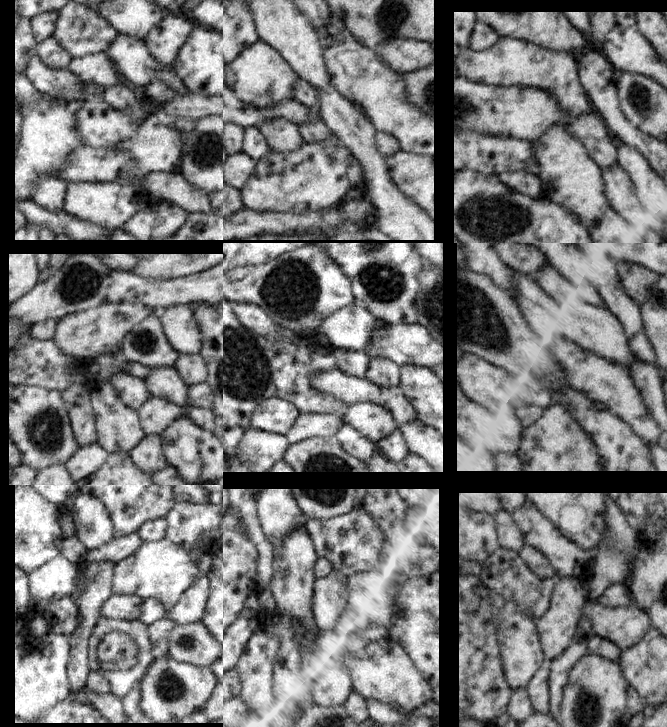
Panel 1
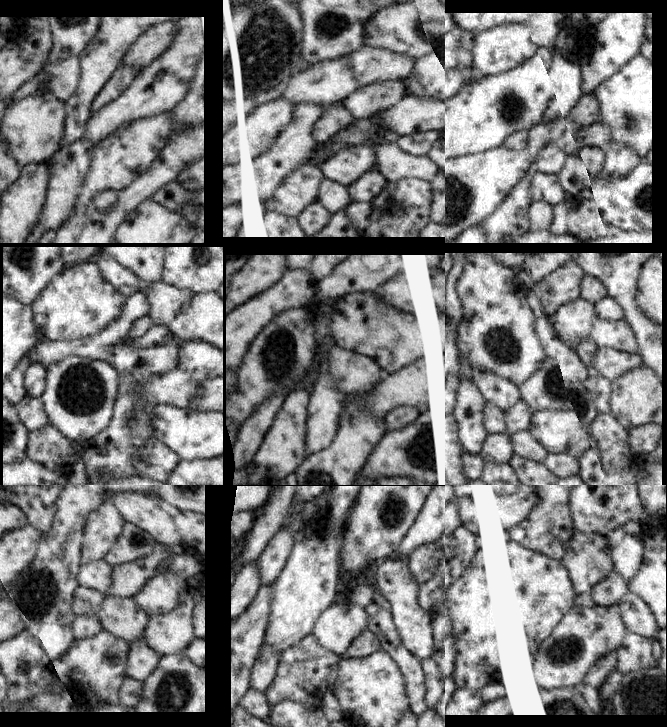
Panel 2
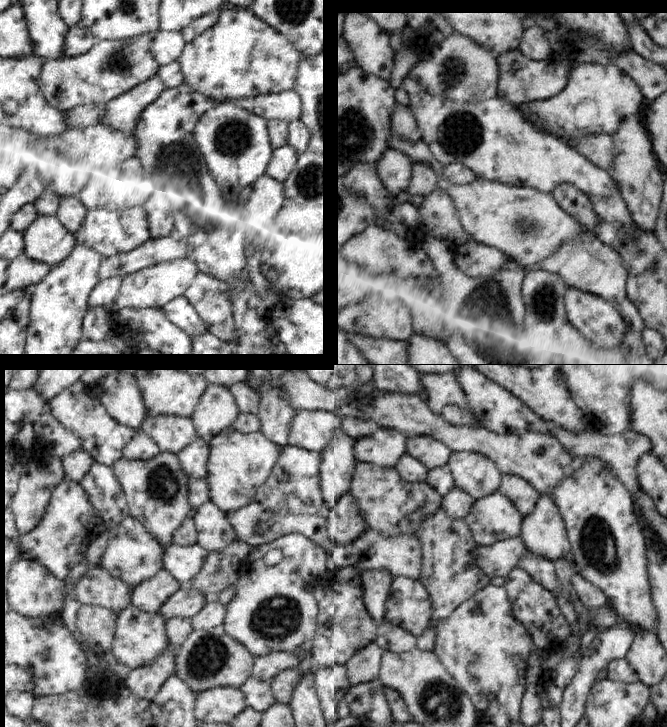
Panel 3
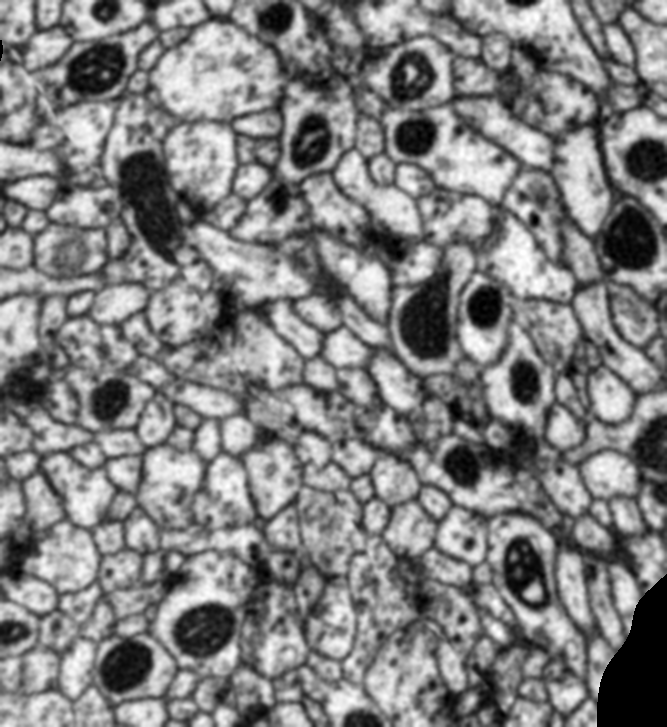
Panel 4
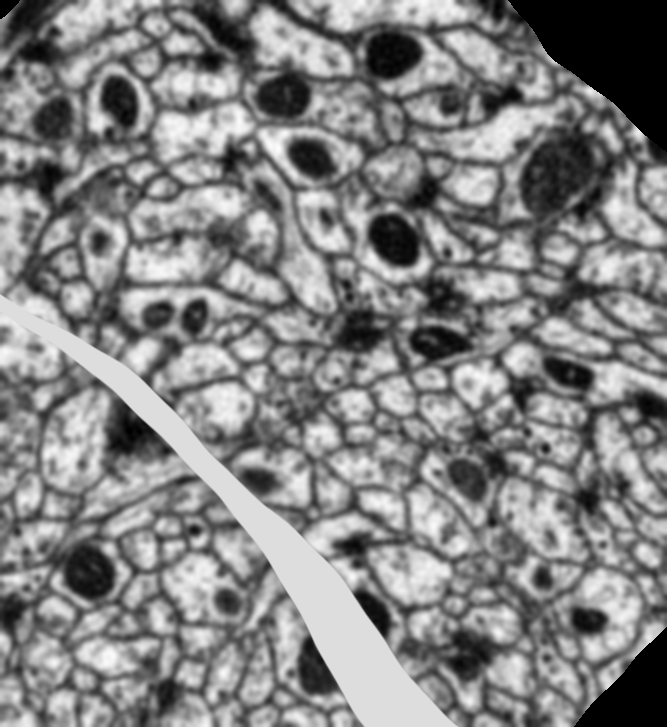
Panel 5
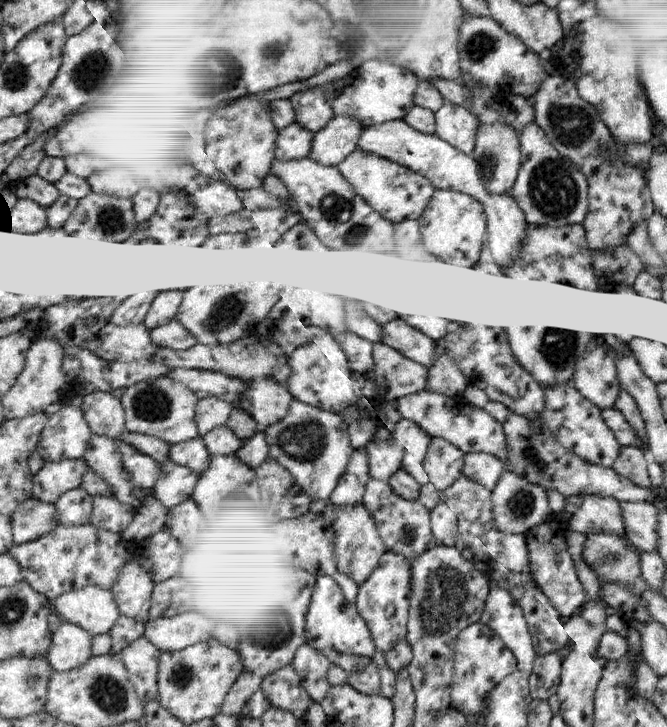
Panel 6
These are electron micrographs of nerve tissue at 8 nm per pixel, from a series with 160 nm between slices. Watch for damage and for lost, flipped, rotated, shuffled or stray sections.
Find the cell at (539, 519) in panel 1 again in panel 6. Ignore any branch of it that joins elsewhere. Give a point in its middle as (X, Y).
(519, 505)

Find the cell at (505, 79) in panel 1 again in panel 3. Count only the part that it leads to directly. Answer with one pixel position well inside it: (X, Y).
(522, 81)

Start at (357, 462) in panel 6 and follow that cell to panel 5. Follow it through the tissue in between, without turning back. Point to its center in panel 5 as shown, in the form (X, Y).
(333, 495)

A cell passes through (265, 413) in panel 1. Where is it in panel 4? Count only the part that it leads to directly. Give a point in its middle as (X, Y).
(238, 435)

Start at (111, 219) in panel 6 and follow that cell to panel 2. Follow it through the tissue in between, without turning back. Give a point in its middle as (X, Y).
(215, 472)

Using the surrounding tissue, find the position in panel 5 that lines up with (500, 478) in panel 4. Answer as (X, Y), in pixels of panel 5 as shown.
(465, 320)

